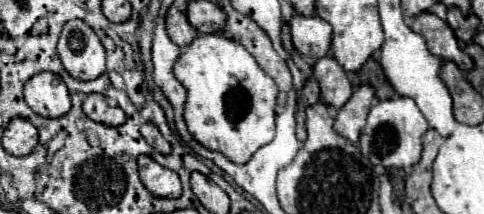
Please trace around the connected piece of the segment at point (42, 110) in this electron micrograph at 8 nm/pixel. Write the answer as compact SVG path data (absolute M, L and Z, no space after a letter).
M40 72L24 84L26 104L40 116L58 118L70 110L70 94L58 74Z

